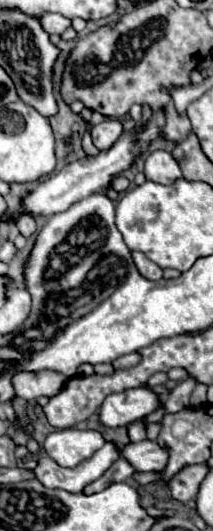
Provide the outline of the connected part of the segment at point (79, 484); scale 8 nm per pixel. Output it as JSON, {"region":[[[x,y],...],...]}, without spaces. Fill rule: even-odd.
{"region":[[[107,441],[89,459],[81,461],[77,467],[61,467],[51,457],[41,457],[35,467],[37,479],[51,489],[65,489],[69,493],[81,493],[89,483],[97,481],[117,459],[121,457],[119,447]]]}

